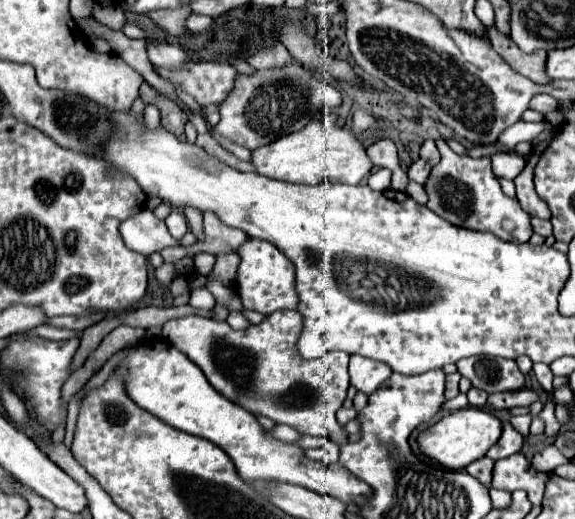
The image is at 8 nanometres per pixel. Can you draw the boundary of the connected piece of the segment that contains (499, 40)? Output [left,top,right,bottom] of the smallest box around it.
[487,25,551,83]

